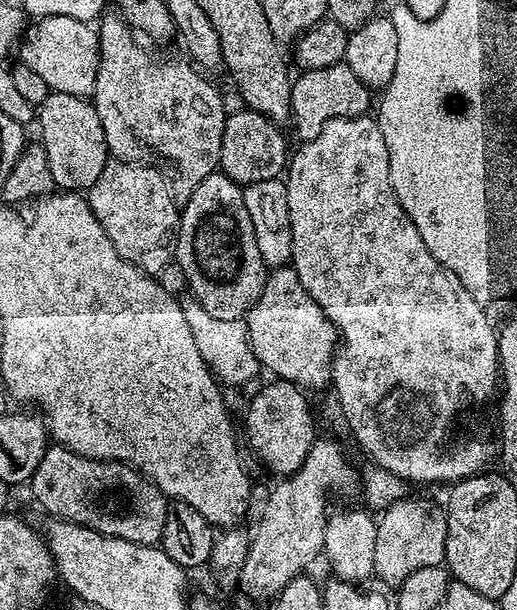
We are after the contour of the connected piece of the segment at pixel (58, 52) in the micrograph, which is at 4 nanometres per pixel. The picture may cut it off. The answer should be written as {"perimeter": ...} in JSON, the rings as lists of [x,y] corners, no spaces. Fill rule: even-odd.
{"perimeter":[[[44,16],[40,20],[37,32],[19,48],[20,62],[35,69],[43,81],[47,81],[50,91],[62,91],[82,97],[93,94],[97,81],[97,66],[101,57],[101,44],[96,30],[89,23],[73,17]]]}

